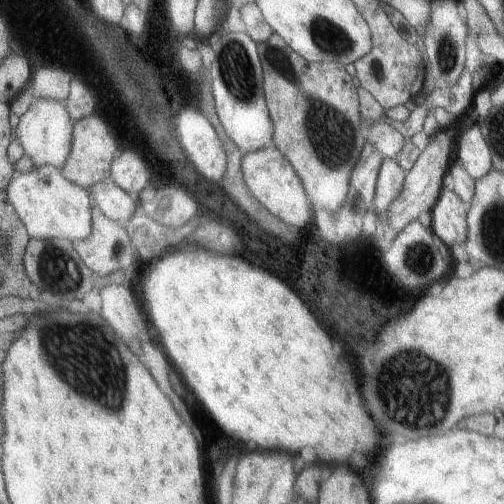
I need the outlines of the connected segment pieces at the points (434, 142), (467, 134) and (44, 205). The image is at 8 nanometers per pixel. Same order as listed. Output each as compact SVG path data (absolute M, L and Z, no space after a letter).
M439 128L439 130L431 136L427 148L417 156L415 166L405 174L405 186L401 188L399 196L389 204L389 208L387 208L387 212L385 212L385 216L387 216L385 222L389 222L389 226L391 226L393 230L399 232L399 230L405 228L411 220L417 220L419 214L429 212L429 210L435 206L435 202L437 202L437 198L439 198L439 194L441 194L441 188L443 188L441 180L443 180L443 176L445 176L445 172L447 172L447 166L449 166L449 154L451 154L455 136L457 136L457 134L455 134L451 128L447 128L447 130L445 130L445 128Z
M473 124L471 128L463 130L463 134L457 140L457 166L465 168L473 180L483 178L487 172L491 172L491 152L487 148L487 142L481 134L481 128Z
M55 166L35 168L29 174L15 172L13 182L7 188L9 198L15 204L27 230L37 240L87 240L95 232L95 218L91 208L91 192L69 178Z

